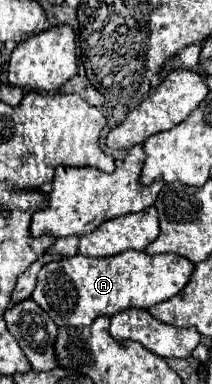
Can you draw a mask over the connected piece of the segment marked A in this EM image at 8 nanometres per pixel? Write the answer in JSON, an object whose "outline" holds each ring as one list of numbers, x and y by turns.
{"outline":[[128,250,110,258,86,258,82,254,48,262,38,272,32,300,50,312,58,328,90,326,98,316,114,316,128,308,148,310,158,302,176,296,194,270,194,264,176,254,148,256,146,252]]}

